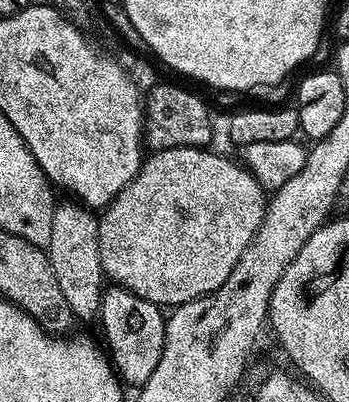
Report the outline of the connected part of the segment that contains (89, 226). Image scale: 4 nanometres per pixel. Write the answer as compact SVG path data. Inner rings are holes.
M73 201L67 202L71 203L60 202L55 206L52 232L45 252L49 258L50 267L52 267L55 279L57 279L57 285L59 285L59 289L63 293L63 297L65 297L65 301L70 310L72 310L76 320L80 322L95 321L99 316L102 293L105 289L105 276L100 259L98 218L88 208Z

